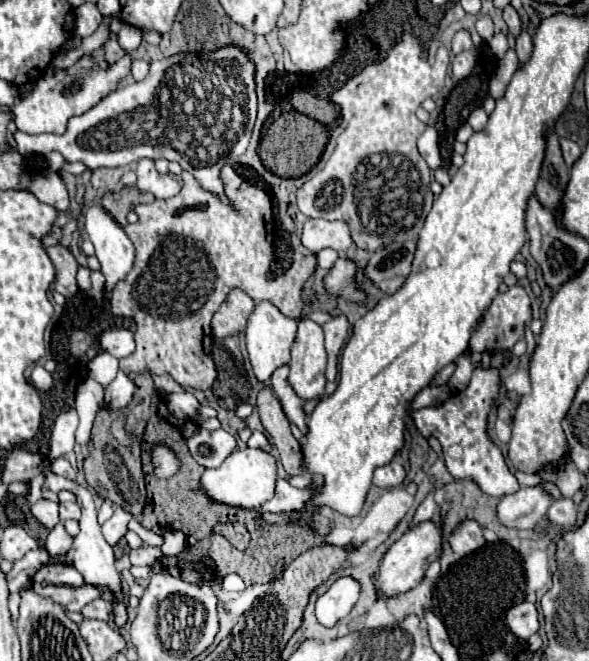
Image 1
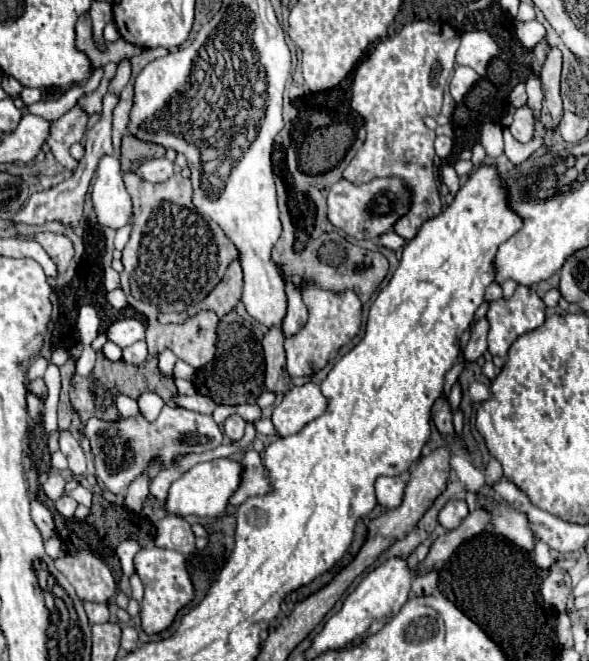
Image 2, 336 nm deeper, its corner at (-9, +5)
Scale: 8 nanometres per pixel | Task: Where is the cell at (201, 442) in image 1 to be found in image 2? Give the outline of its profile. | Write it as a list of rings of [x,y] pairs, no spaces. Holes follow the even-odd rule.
[[[165,405],[155,421],[147,421],[141,413],[135,417],[117,421],[89,419],[85,435],[91,441],[95,455],[95,477],[115,495],[125,493],[133,479],[137,479],[145,469],[149,469],[151,459],[157,459],[161,465],[173,463],[177,457],[187,453],[205,453],[221,445],[223,435],[211,415],[201,415],[183,407]]]

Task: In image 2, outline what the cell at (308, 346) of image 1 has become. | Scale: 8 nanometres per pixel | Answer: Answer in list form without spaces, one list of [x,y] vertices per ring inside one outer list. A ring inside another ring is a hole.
[[[305,383],[301,387],[291,387],[273,409],[271,421],[275,425],[275,435],[289,437],[299,433],[309,421],[317,419],[325,411],[325,405],[327,401],[317,385]]]

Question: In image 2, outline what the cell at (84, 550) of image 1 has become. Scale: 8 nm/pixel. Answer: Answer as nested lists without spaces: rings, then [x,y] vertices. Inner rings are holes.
[[[59,429],[59,449],[69,459],[69,469],[73,473],[85,473],[85,453],[79,445],[79,441],[71,435],[71,431]]]

